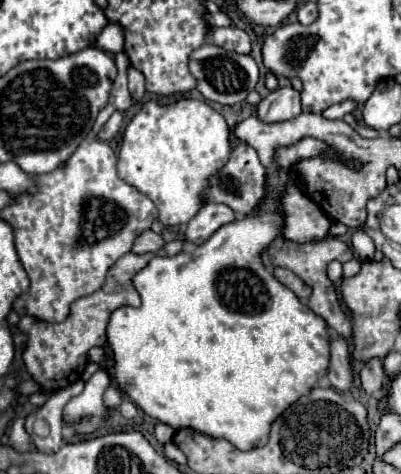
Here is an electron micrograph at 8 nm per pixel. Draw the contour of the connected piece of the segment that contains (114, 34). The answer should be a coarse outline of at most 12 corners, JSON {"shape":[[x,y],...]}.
{"shape":[[108,22],[96,46],[112,52],[124,50],[124,30]]}

